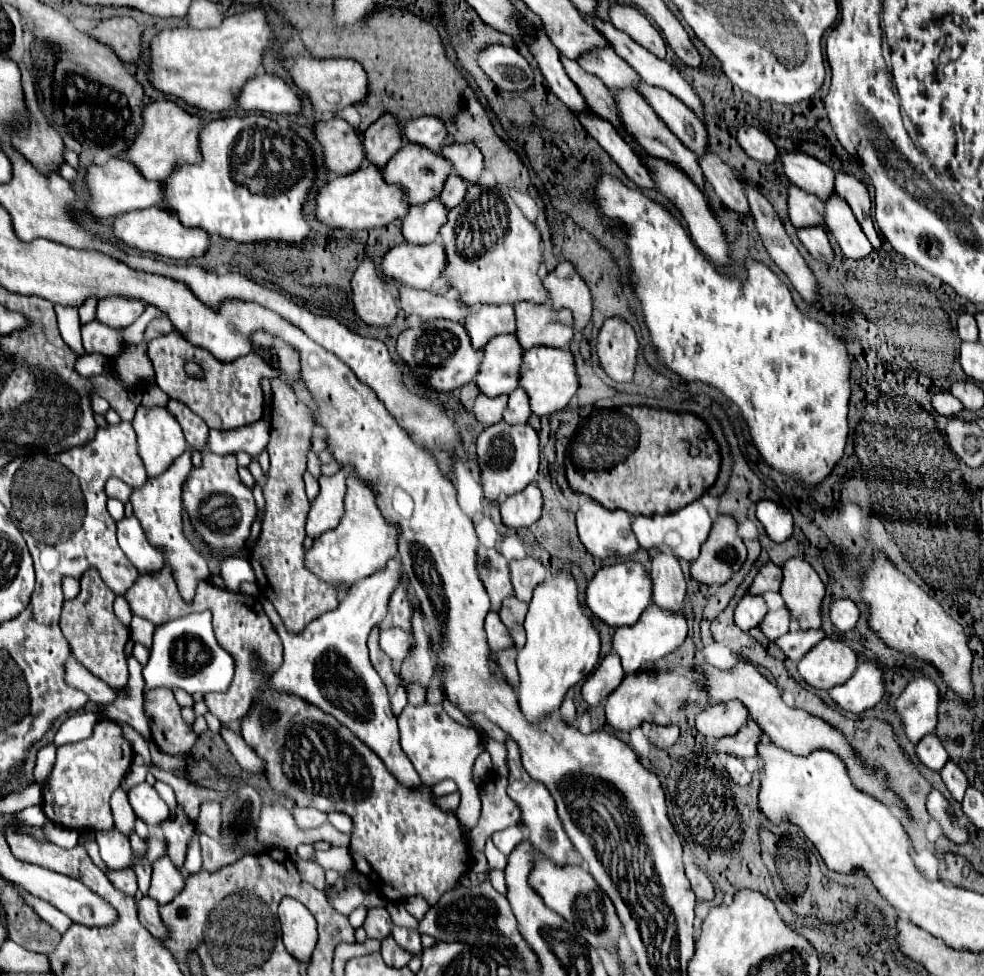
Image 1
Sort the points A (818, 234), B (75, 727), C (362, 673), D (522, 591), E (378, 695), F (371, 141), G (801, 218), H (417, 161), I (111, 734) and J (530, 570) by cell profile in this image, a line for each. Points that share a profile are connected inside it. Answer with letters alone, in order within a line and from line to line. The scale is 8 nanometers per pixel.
A
B
C E
D J
F
G
H
I

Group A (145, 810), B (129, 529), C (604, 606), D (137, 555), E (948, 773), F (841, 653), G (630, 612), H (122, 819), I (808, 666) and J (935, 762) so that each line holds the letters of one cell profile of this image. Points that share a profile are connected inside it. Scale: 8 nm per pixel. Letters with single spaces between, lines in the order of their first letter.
A
B D
C G
E
F I
H
J

